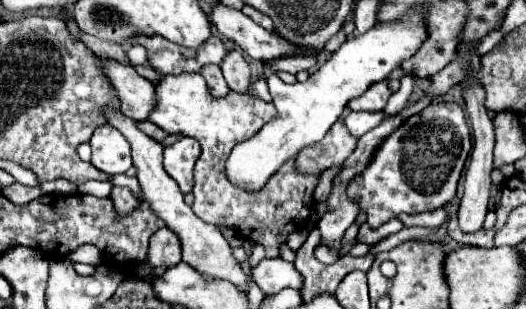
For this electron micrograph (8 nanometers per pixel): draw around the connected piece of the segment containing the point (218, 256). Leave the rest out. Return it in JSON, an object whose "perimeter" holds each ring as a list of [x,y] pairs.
{"perimeter":[[[105,109],[105,117],[107,121],[117,127],[131,143],[131,151],[133,151],[133,165],[137,167],[137,179],[143,191],[143,199],[151,203],[153,211],[165,221],[165,225],[169,229],[173,229],[173,233],[177,233],[177,237],[181,239],[183,245],[183,261],[193,267],[197,273],[201,273],[203,277],[209,279],[223,279],[233,283],[239,291],[247,293],[249,291],[249,277],[243,273],[239,261],[233,257],[233,251],[229,247],[229,243],[225,241],[225,237],[221,235],[219,227],[213,227],[205,221],[201,221],[191,207],[187,207],[187,203],[183,201],[183,193],[179,191],[179,185],[165,173],[163,169],[163,147],[161,143],[153,141],[151,137],[145,137],[145,133],[141,133],[137,129],[137,121],[125,117],[121,111],[111,111]]]}

